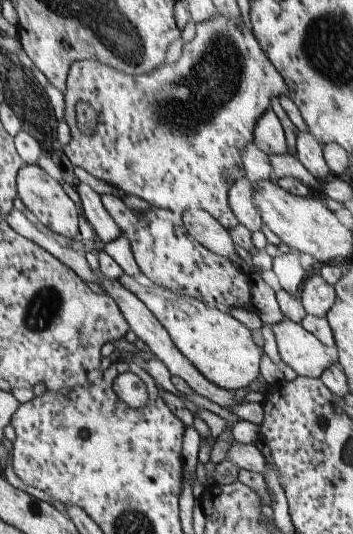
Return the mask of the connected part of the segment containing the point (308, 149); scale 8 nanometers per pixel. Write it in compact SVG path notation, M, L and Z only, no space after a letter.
M310 131L298 132L296 146L298 159L310 171L311 178L320 182L331 177L332 172L323 157L323 145L310 134Z

